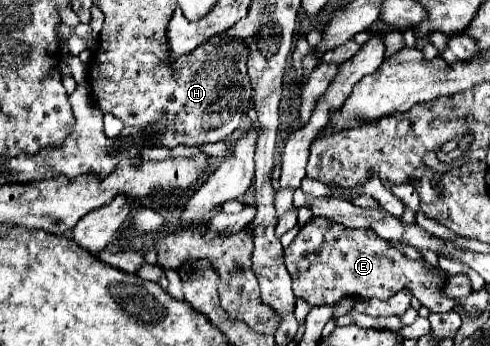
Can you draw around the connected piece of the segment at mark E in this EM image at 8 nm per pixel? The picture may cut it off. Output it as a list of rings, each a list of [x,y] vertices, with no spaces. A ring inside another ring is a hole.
[[[312,217],[296,235],[296,239],[284,249],[284,261],[286,269],[292,275],[294,283],[294,295],[308,301],[310,307],[318,305],[332,305],[340,301],[342,297],[376,297],[376,299],[390,299],[398,291],[406,289],[410,291],[424,307],[428,307],[432,313],[446,313],[458,305],[456,299],[444,297],[444,285],[446,281],[434,273],[432,265],[424,265],[420,259],[408,259],[402,249],[392,247],[390,241],[382,237],[374,237],[372,229],[348,229],[344,225],[338,225],[326,217]]]

